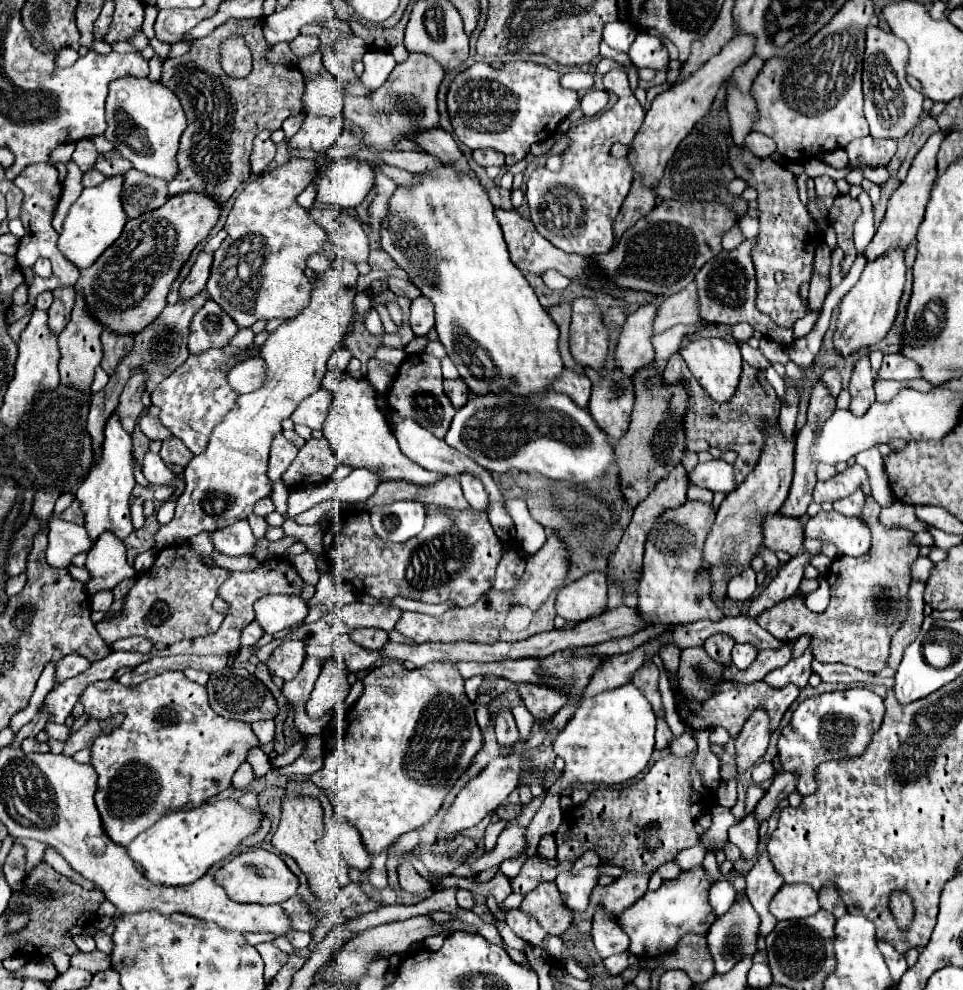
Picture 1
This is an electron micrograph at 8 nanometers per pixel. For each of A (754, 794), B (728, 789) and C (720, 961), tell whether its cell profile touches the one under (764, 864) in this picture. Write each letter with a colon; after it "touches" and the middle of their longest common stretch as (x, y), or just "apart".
A: apart
B: apart
C: touches (755, 911)

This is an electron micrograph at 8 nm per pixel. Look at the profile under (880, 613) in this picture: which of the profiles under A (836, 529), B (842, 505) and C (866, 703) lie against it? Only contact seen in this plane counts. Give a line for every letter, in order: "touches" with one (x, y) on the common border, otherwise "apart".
A: touches (869, 531)
B: touches (861, 506)
C: apart

